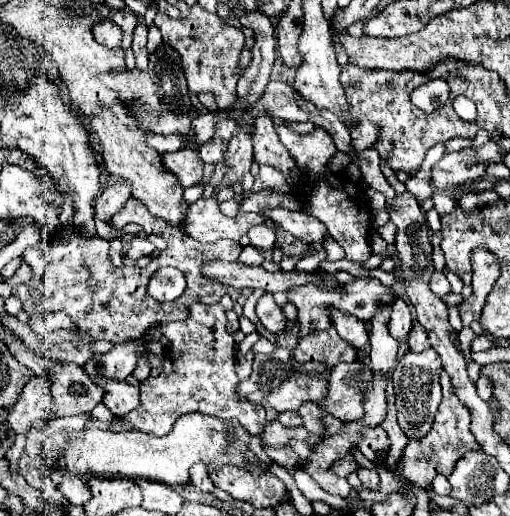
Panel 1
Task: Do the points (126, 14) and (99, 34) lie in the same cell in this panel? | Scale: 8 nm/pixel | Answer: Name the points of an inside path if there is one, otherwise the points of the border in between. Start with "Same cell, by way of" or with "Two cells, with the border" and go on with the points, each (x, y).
Two cells, with the border (109, 18), (123, 31), (122, 50)

